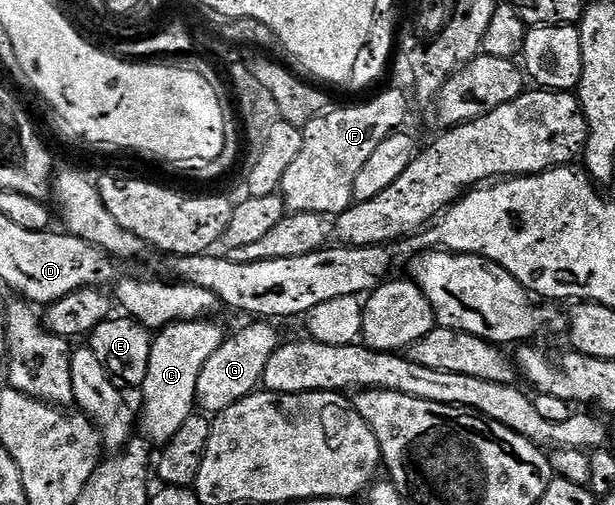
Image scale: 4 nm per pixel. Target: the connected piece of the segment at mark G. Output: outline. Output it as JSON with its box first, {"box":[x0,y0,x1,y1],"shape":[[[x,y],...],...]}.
{"box":[195,320,281,415],"shape":[[[267,320],[252,321],[252,326],[243,326],[236,334],[228,333],[224,337],[221,348],[205,360],[205,368],[201,368],[201,376],[197,376],[197,396],[195,401],[204,415],[220,414],[225,408],[237,404],[245,396],[256,393],[260,389],[265,364],[269,364],[269,356],[277,352],[281,345],[281,337]]]}

